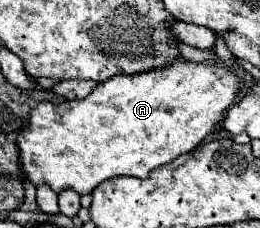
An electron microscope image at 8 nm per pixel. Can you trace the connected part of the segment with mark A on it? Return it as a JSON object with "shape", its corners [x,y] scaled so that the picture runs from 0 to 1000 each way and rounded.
{"shape":[[[712,254],[665,263],[627,298],[588,298],[527,325],[442,325],[404,360],[381,360],[365,395],[319,439],[273,447],[158,447],[127,474],[104,553],[65,605],[73,693],[104,789],[135,816],[188,807],[212,842],[281,825],[304,851],[350,851],[350,833],[442,772],[565,781],[581,746],[650,719],[696,675],[758,649],[819,553],[858,518],[873,474],[927,404],[935,351],[881,307],[858,272],[735,272]]]}

